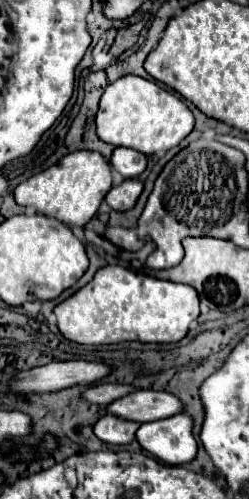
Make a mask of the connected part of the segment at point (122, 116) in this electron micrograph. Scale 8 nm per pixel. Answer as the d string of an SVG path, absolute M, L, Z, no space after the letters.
M125 75L111 83L105 89L97 111L99 139L115 147L131 147L145 155L169 151L179 145L193 131L193 123L193 113L181 97L137 75Z

